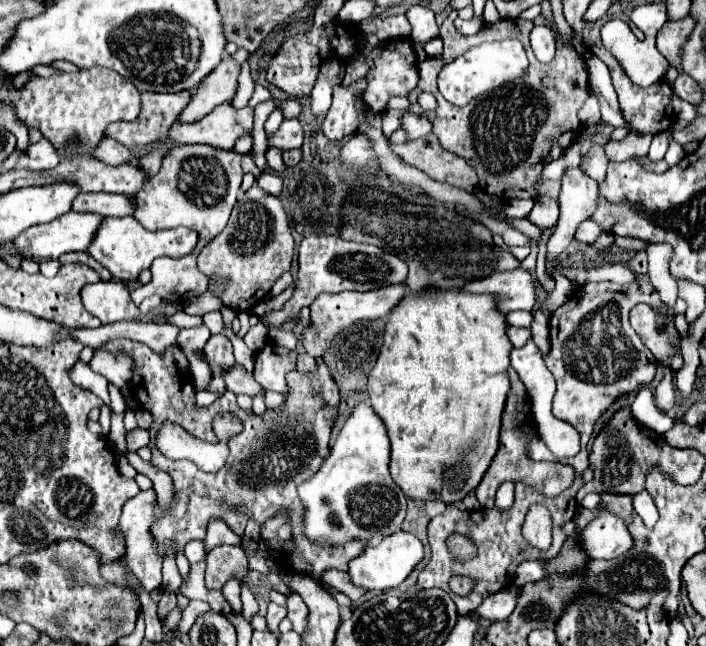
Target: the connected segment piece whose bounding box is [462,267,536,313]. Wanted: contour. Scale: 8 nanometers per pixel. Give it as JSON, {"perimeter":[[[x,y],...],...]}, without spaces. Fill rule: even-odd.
{"perimeter":[[[524,267],[506,273],[492,273],[484,279],[466,283],[462,291],[494,295],[498,299],[500,313],[510,313],[518,309],[532,311],[536,301],[536,281]]]}

